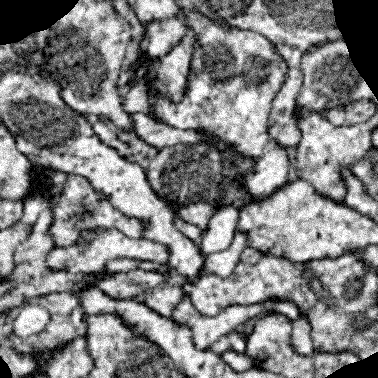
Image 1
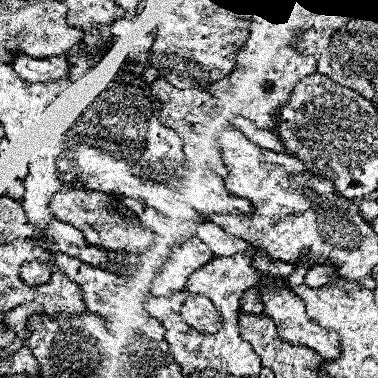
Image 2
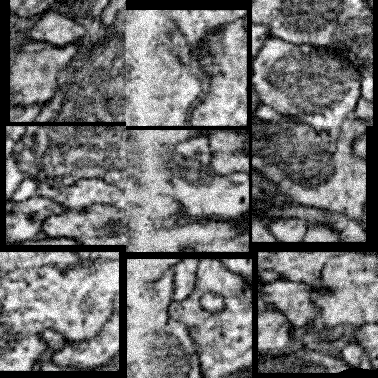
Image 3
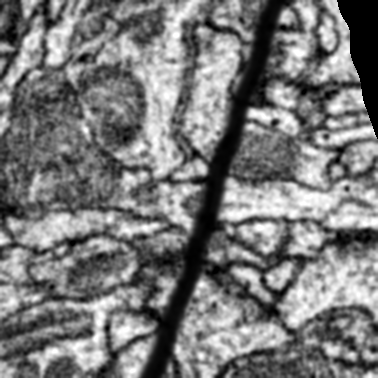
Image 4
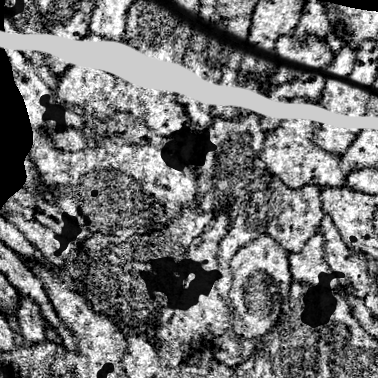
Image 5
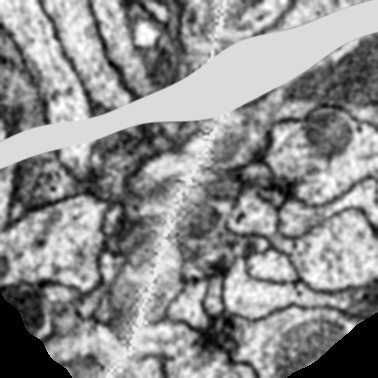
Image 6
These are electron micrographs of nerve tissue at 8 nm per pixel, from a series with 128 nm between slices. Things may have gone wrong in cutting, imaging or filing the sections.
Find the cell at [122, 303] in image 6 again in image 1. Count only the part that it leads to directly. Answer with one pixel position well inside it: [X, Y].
[109, 245]

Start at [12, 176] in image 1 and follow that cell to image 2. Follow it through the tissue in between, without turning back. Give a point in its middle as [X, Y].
[28, 68]

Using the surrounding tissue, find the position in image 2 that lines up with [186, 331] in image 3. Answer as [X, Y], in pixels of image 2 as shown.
[167, 333]

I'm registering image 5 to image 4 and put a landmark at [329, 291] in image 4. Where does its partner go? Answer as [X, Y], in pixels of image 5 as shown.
[366, 22]

